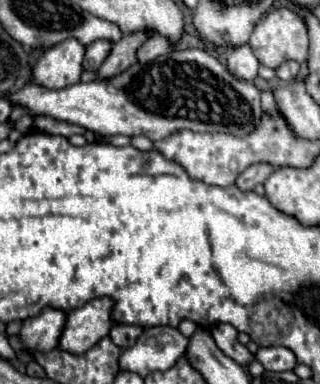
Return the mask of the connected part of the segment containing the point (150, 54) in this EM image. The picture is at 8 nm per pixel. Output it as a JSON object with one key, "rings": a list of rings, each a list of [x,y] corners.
{"rings":[[[153,36],[149,38],[137,52],[139,62],[151,62],[153,58],[161,56],[163,52],[171,52],[171,42],[165,36]]]}

